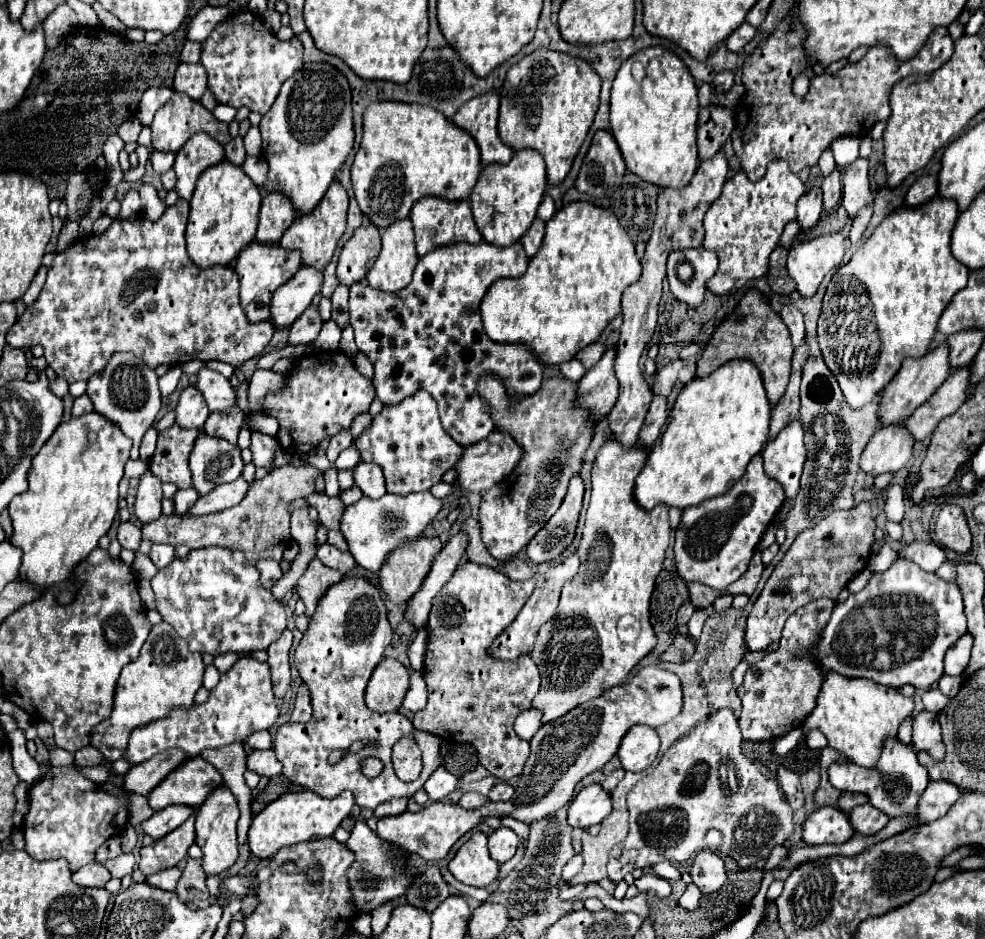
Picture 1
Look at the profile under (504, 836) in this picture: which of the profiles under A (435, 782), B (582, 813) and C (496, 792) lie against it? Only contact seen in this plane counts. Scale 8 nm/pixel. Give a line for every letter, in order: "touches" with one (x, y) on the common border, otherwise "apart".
A: apart
B: apart
C: apart

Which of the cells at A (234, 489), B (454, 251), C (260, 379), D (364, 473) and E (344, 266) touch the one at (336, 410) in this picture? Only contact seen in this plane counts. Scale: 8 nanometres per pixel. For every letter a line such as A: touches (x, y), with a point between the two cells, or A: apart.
A: apart
B: touches (374, 387)
C: touches (272, 390)
D: apart
E: apart

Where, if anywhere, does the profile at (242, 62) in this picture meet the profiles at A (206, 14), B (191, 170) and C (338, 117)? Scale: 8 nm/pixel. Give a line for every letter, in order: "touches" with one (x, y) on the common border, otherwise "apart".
A: touches (216, 24)
B: apart
C: touches (282, 86)

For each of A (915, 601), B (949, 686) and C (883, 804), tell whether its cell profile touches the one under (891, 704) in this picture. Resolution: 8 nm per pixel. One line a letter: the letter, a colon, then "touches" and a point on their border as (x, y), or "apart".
A: touches (862, 677)
B: apart
C: touches (878, 758)

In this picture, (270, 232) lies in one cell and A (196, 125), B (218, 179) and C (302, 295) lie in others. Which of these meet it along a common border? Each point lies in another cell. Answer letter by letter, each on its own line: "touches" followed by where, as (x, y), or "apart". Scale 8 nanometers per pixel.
A: apart
B: touches (258, 217)
C: apart

